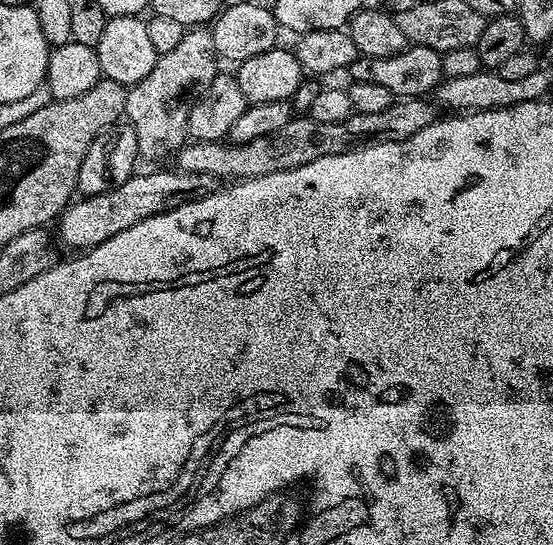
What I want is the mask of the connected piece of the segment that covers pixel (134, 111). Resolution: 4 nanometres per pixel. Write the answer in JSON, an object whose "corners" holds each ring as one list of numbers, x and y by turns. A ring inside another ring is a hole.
{"corners":[[196,26,184,31,181,42,176,48,169,50,169,54,156,59,153,70,149,70,149,74,145,74,141,82,128,87,125,120,133,126,137,134,139,155,144,161,163,160,166,156,174,157,179,149,188,143,188,105,185,101,192,95,191,87,202,90,209,82,213,82,217,74,215,63,217,57,210,27]]}

